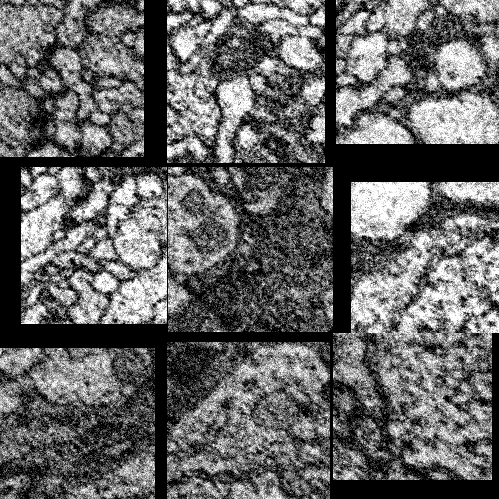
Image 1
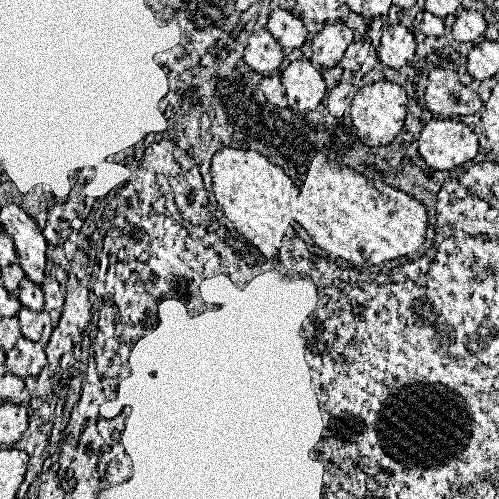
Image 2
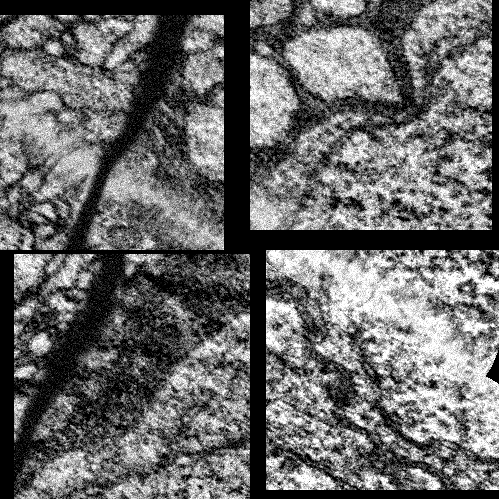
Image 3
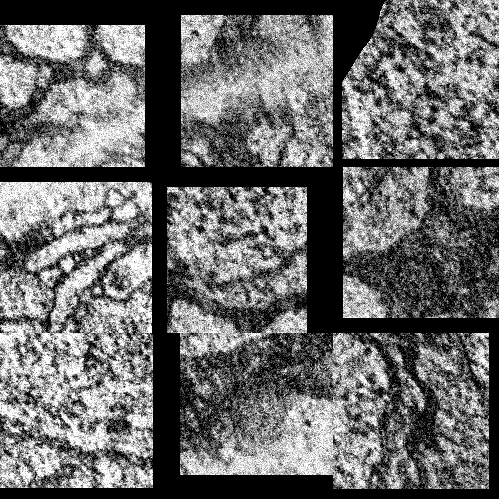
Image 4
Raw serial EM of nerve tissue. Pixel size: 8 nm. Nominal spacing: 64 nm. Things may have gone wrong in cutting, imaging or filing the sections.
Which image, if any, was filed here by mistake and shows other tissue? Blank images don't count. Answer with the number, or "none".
2

